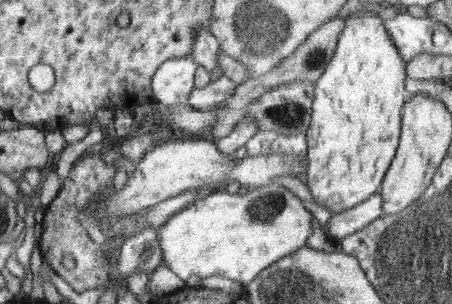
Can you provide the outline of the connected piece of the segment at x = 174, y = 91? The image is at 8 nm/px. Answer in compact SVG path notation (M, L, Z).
M184 56L170 59L163 64L153 77L156 101L164 105L188 103L198 66L192 57Z

